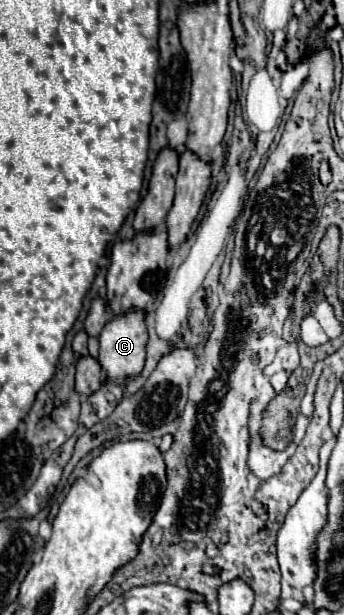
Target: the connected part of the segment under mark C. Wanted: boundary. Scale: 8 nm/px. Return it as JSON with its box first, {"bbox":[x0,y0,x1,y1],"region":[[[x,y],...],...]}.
{"bbox":[99,309,147,383],"region":[[[131,309],[121,315],[111,315],[107,325],[103,327],[99,335],[99,363],[107,371],[109,381],[125,383],[127,379],[135,377],[145,363],[145,345],[147,345],[147,325],[145,325],[145,313]]]}

